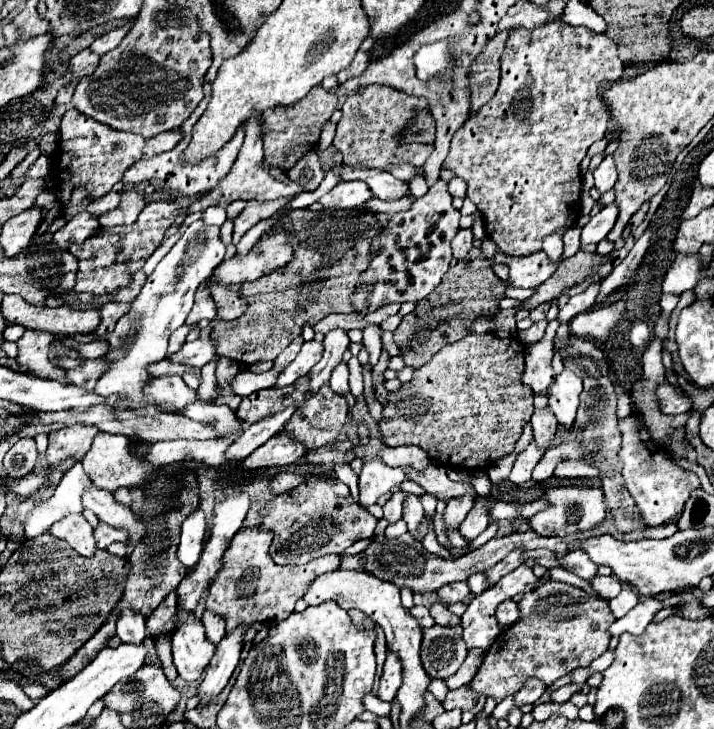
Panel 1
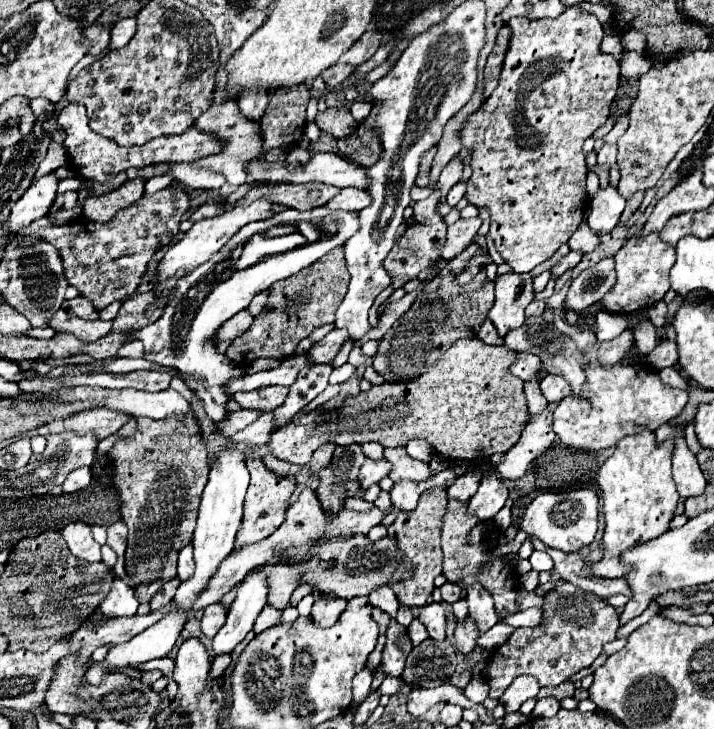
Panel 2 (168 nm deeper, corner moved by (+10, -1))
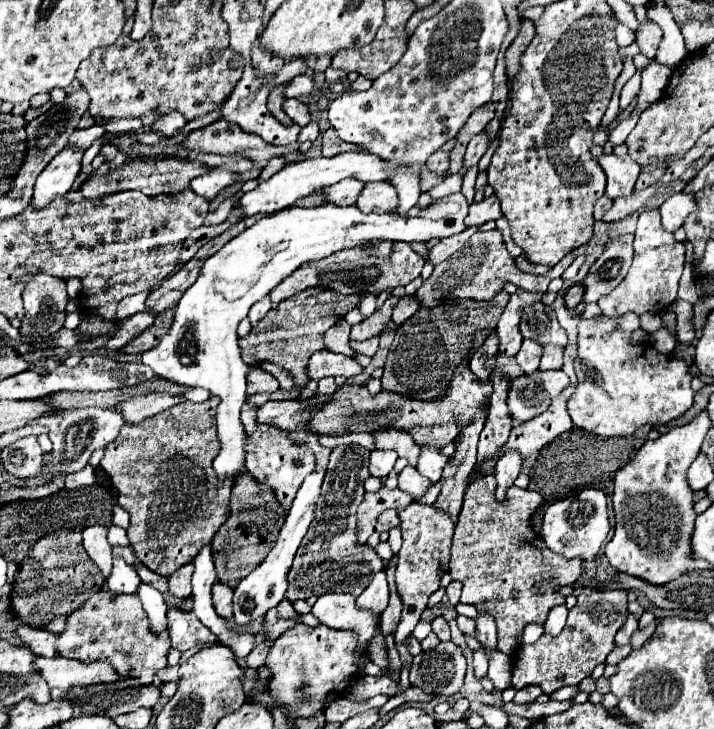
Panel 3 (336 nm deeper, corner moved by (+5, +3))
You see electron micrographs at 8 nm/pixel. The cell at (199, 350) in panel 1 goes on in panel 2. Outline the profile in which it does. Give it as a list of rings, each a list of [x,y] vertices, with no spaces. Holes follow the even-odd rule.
[[[243,310],[239,312],[237,316],[233,316],[229,322],[225,322],[225,328],[221,328],[221,336],[217,336],[217,342],[223,342],[223,340],[233,340],[237,336],[241,336],[253,322],[253,316],[249,310]]]

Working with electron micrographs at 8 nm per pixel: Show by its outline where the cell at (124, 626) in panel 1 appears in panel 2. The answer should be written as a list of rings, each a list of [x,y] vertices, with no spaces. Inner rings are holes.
[[[113,580],[113,586],[105,596],[105,600],[101,602],[99,610],[109,618],[117,618],[117,616],[137,614],[137,606],[139,600],[135,598],[135,590],[121,580]]]

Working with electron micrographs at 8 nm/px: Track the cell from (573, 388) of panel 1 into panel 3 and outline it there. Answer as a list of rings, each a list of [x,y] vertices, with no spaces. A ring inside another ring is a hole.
[[[536,370],[530,376],[520,376],[508,392],[508,410],[516,422],[526,422],[544,412],[550,402],[568,386],[568,376],[562,370]]]

